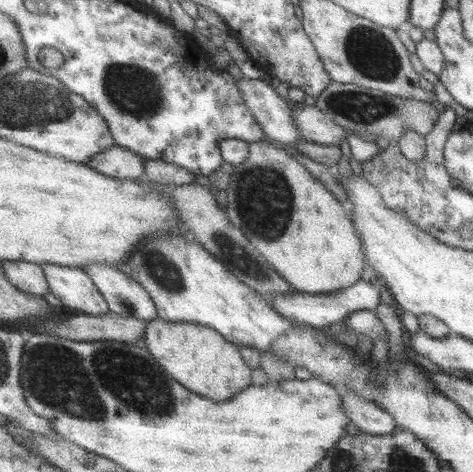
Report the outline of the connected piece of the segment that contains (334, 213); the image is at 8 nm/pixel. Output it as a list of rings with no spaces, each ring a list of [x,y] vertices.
[[[268,141],[251,143],[250,159],[246,163],[238,165],[236,173],[234,173],[232,186],[229,190],[229,201],[230,204],[227,211],[230,213],[234,224],[237,224],[246,232],[246,236],[249,236],[249,239],[258,247],[258,250],[278,269],[278,272],[288,282],[291,282],[293,288],[297,288],[297,290],[303,293],[329,295],[330,293],[352,287],[353,284],[358,283],[360,278],[362,278],[362,272],[364,272],[364,254],[362,254],[361,236],[356,234],[356,228],[352,224],[352,220],[350,220],[350,213],[346,203],[339,202],[330,192],[330,189],[320,179],[310,173],[310,170],[302,165],[298,159],[294,159],[294,154],[290,154],[288,150],[277,148],[276,145],[272,145]]]

